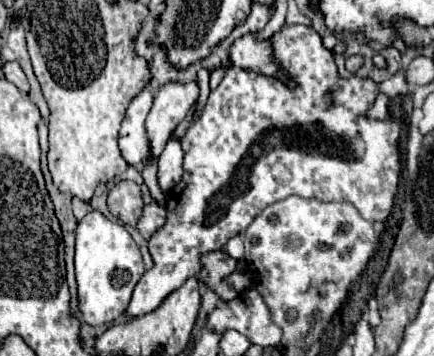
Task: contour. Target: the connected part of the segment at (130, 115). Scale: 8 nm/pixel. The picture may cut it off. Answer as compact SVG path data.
M145 86L145 90L131 100L125 120L119 130L119 150L127 164L137 166L147 158L147 136L143 130L143 122L147 118L147 110L153 102L153 88Z

